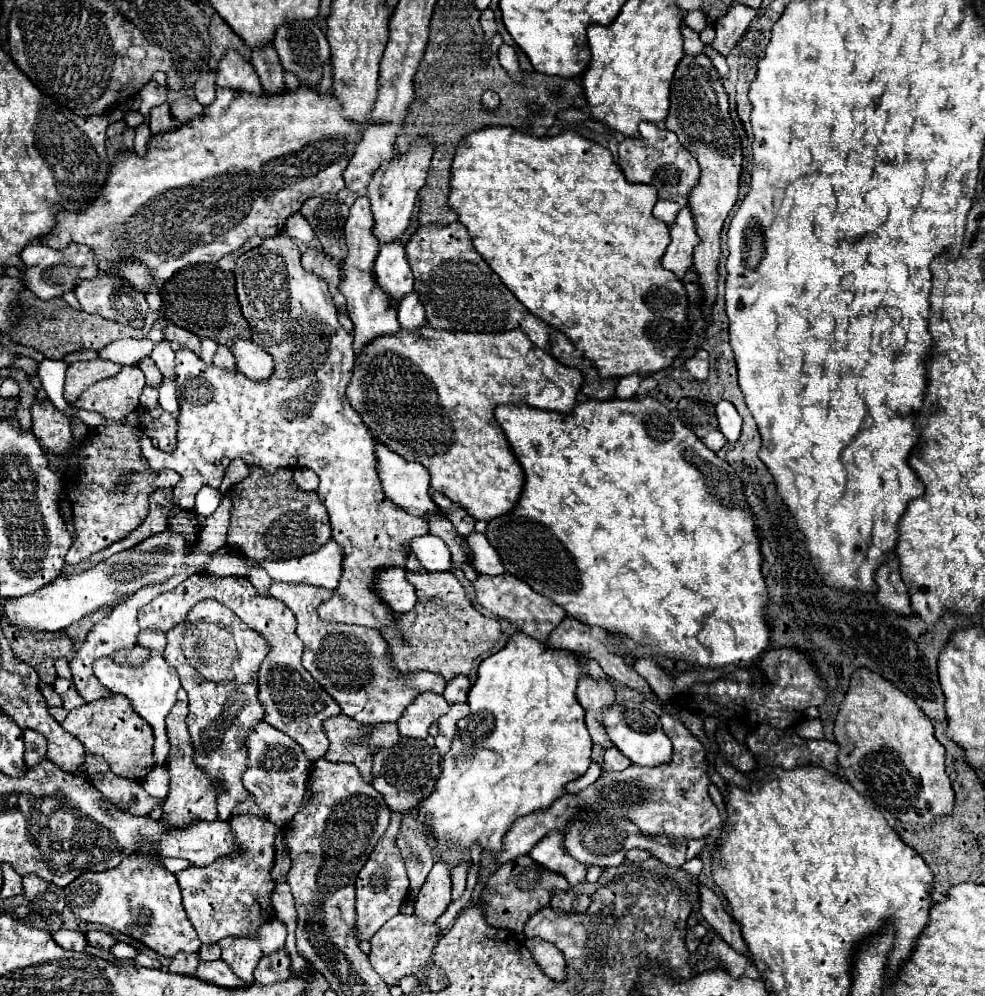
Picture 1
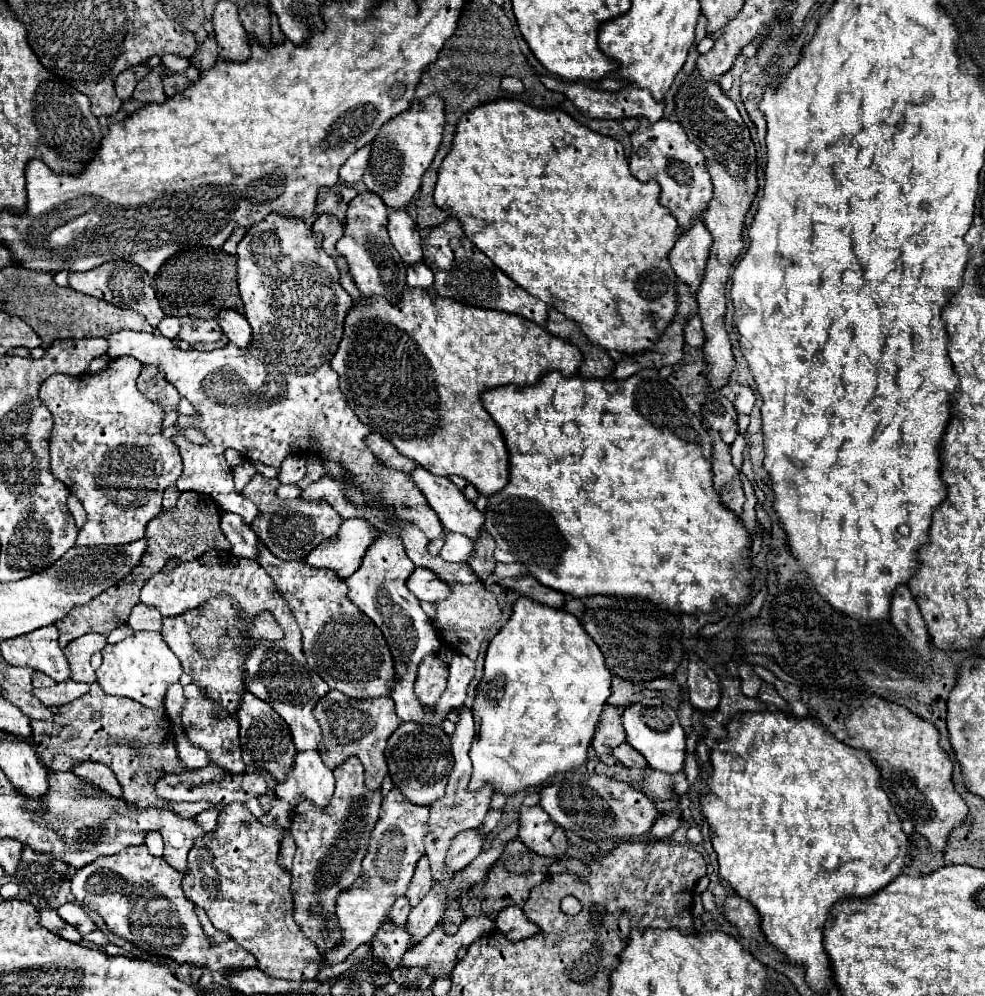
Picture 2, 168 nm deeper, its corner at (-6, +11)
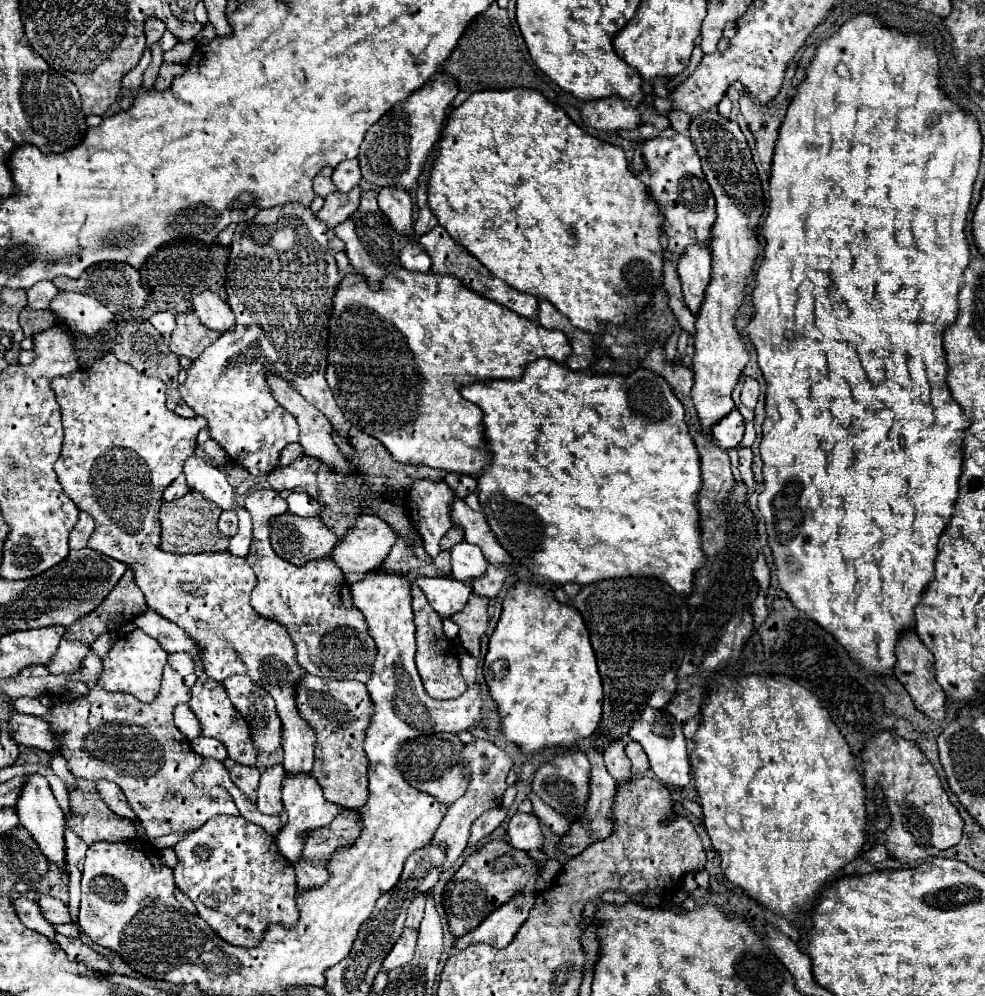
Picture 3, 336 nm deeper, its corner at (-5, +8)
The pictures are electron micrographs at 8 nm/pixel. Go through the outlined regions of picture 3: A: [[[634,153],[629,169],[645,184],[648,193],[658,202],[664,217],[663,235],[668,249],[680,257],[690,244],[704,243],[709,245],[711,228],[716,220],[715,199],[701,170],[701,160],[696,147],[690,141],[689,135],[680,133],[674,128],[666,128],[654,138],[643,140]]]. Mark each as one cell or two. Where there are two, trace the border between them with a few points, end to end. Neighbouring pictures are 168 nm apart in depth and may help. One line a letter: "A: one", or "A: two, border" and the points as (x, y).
A: one

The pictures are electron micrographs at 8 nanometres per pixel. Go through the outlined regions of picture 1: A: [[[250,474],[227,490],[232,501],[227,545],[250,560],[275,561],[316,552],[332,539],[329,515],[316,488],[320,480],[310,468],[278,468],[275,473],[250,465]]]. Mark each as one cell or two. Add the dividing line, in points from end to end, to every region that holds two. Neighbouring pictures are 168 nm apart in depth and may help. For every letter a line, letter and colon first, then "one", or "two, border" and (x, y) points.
A: two, border (294, 469), (292, 473), (294, 481), (305, 490), (315, 491)

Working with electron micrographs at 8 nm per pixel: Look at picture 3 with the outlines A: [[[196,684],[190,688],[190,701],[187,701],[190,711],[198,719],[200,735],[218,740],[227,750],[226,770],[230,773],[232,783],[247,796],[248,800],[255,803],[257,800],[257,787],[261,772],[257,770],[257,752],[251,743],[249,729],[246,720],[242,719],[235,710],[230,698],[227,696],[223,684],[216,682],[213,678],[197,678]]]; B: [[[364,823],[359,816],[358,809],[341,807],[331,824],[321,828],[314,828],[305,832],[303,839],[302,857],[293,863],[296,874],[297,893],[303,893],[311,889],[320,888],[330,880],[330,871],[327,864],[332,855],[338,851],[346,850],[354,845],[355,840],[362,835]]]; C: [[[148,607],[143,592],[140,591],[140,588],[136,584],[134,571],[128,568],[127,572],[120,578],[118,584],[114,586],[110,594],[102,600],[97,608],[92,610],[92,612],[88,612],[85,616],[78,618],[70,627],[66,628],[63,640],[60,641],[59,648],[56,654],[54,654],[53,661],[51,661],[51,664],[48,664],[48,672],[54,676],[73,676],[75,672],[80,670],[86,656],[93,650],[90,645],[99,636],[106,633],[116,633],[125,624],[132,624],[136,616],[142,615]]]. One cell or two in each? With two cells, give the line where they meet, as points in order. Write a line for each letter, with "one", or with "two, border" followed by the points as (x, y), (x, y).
A: two, border (227, 759), (241, 764), (254, 767)
B: one
C: two, border (63, 639), (80, 639), (90, 644)

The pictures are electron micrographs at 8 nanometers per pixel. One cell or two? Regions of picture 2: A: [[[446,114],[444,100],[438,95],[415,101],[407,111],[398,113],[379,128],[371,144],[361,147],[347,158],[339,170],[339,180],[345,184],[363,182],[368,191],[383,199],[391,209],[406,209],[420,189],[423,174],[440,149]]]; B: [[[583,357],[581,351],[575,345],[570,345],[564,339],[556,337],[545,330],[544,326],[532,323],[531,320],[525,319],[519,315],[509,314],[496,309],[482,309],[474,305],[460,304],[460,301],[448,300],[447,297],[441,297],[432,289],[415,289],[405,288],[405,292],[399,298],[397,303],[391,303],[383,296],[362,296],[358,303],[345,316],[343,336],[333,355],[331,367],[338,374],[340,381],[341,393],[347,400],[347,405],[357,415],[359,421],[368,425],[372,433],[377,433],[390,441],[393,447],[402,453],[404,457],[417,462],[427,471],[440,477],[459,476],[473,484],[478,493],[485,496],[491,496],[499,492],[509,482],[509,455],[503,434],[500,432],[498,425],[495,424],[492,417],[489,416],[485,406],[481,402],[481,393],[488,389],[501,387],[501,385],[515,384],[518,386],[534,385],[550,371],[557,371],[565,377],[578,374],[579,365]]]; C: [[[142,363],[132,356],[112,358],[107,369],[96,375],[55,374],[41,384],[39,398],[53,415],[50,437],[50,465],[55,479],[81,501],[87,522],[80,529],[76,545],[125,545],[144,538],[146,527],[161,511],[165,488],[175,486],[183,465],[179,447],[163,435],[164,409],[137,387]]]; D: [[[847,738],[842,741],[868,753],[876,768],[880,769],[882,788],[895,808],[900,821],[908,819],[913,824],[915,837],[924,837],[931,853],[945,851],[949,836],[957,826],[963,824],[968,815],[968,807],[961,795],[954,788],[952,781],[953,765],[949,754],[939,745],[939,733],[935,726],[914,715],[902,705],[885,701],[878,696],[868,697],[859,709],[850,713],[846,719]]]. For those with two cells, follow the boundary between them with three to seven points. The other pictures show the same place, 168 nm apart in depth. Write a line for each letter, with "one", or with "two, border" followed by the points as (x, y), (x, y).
A: two, border (370, 144), (370, 153), (361, 177), (362, 180)
B: one
C: one
D: one

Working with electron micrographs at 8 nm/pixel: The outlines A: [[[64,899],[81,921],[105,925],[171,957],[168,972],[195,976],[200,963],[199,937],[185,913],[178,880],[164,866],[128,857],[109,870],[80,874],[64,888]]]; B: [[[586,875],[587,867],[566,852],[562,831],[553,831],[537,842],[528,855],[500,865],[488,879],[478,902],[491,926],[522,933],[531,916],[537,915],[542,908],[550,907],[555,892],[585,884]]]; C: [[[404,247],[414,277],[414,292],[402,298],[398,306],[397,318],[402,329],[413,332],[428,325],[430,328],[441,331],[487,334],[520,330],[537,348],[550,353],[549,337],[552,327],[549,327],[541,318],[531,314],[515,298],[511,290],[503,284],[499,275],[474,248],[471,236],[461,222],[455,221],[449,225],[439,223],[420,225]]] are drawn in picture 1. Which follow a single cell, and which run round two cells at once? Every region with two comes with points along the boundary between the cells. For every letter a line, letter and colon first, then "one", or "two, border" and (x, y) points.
A: two, border (197, 951), (185, 952), (179, 950), (171, 957)
B: two, border (527, 855), (534, 861), (563, 876), (570, 887)
C: two, border (414, 291), (424, 309), (426, 324)

